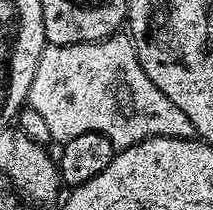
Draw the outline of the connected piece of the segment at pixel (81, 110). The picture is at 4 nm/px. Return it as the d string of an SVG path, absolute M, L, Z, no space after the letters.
M116 32L100 42L44 46L27 102L43 117L52 139L59 144L81 136L81 132L104 134L116 151L150 138L196 137L189 116L145 76L127 32Z

